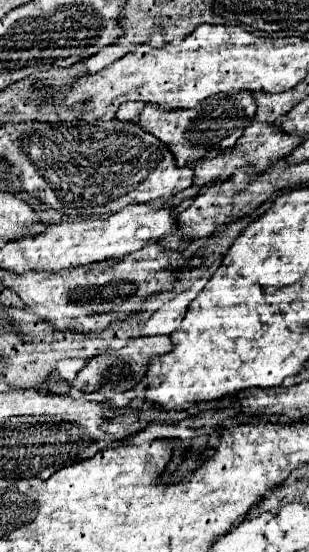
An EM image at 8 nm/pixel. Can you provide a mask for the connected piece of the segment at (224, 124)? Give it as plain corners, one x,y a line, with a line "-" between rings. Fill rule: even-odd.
236,92
236,94
214,94
200,102
196,108
186,108
186,110
164,110
156,104
146,104
138,124
166,142
174,154
174,160
178,166
184,166
192,160
200,160
206,156
208,150
212,148
230,148
232,144
238,142
242,128
246,128
254,120
254,96
252,92

